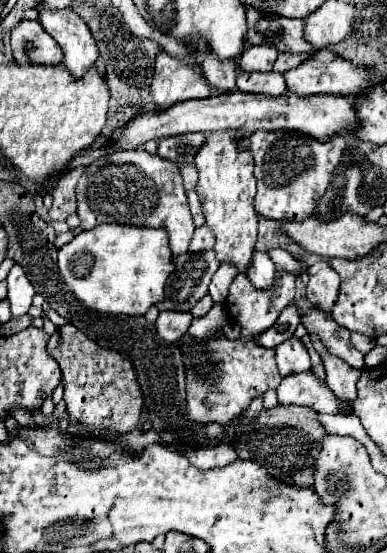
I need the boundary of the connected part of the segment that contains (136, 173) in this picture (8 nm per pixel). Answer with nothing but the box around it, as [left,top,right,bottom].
[76,150,196,256]

